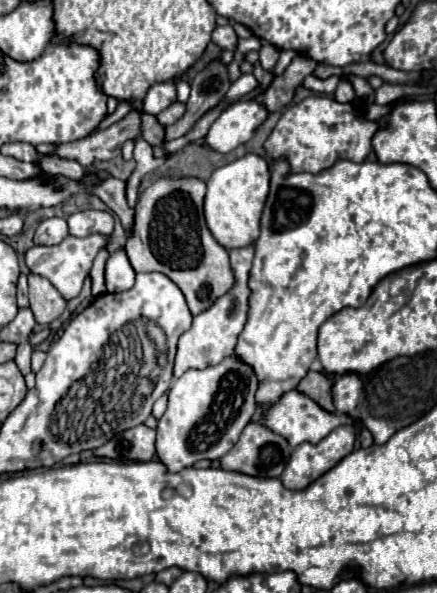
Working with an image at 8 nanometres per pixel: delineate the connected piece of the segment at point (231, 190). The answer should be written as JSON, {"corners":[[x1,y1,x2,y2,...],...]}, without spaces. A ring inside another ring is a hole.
{"corners":[[244,155,212,173,204,197,204,217,212,237,228,251,250,247,258,239,260,215,270,187,270,169,262,157]]}

